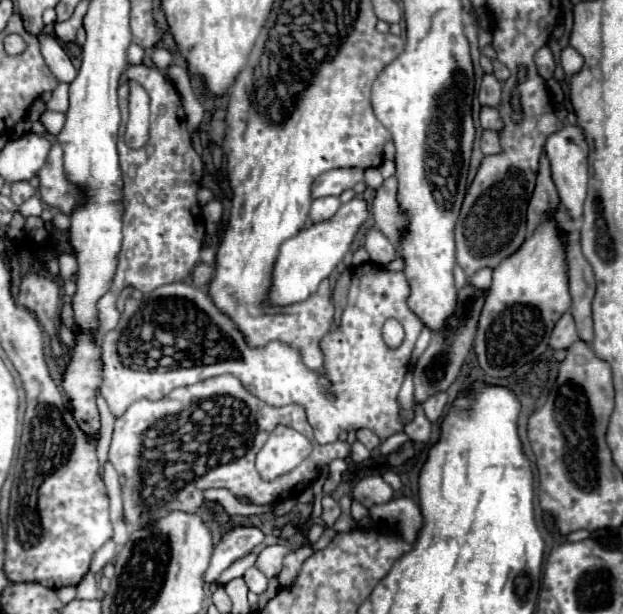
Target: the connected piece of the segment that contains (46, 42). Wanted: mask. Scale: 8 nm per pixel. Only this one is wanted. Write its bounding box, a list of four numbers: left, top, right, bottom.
[39,33,77,83]

